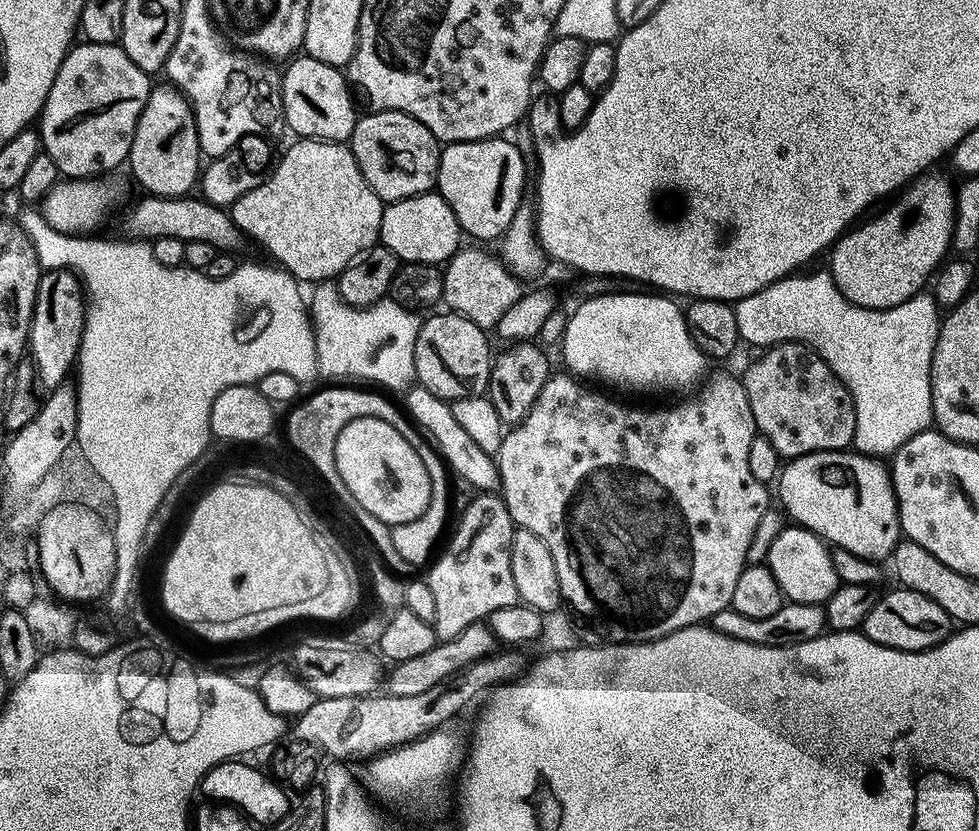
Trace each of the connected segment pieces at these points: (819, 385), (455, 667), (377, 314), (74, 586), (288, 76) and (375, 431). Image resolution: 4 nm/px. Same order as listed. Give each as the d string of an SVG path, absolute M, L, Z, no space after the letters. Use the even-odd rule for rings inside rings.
M785 342L765 352L768 353L754 361L748 373L742 376L757 433L770 438L774 450L778 450L782 458L847 449L854 438L856 411L852 395L838 374L807 346L795 348Z
M487 623L471 624L458 634L458 638L439 641L426 654L418 654L418 658L408 658L401 664L391 665L392 673L386 676L386 692L389 696L413 697L414 694L425 693L428 690L442 684L444 681L451 681L455 674L468 668L472 663L480 659L486 659L495 653L498 648L498 637Z
M320 282L313 288L316 289L313 290L312 296L310 292L310 315L312 318L312 333L316 335L316 371L321 377L325 376L325 378L328 379L325 381L340 382L343 381L340 380L343 376L349 376L349 378L352 379L349 381L352 382L367 382L369 385L379 386L381 389L401 388L401 390L404 390L416 380L416 371L414 370L414 346L416 345L418 330L422 323L421 317L417 315L417 313L398 306L398 302L394 302L391 298L379 300L378 303L372 304L368 308L356 308L354 305L347 304L345 300L340 299L340 293L336 291L336 285L332 282Z
M75 502L54 506L34 533L34 547L39 556L39 575L60 600L96 600L108 592L115 574L114 538L98 513Z
M307 54L297 55L289 59L287 64L288 69L283 69L280 77L285 125L289 129L292 127L297 132L295 135L300 138L333 142L351 141L358 111L356 112L354 93L345 73L326 62L318 62L318 58Z
M373 416L347 421L338 434L334 458L338 474L359 505L384 524L414 522L432 501L432 479L426 474L418 450L414 450L390 422Z

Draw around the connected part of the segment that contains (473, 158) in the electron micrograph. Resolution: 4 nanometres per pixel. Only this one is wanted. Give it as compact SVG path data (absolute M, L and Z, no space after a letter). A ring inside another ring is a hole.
M508 138L467 140L445 144L440 150L440 165L436 171L436 188L440 197L454 210L461 229L473 236L473 241L499 241L510 226L514 214L522 207L524 196L525 153Z

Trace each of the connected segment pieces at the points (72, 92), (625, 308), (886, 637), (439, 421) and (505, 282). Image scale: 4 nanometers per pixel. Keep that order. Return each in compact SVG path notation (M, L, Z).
M119 43L79 44L69 51L62 62L54 78L54 86L50 86L50 94L38 117L42 152L53 159L59 175L70 180L103 177L105 174L112 174L108 172L114 171L119 164L121 167L127 161L142 106L146 106L146 98L154 87L153 81L148 81L151 80L149 73L134 66L134 62L130 62Z
M629 290L615 292L613 296L581 299L580 305L571 309L568 325L558 344L558 348L564 351L564 364L568 367L565 369L577 378L593 376L596 380L609 380L612 384L625 384L628 388L657 388L660 392L695 389L709 371L709 357L692 340L685 313L675 304L677 301L664 294L648 295L652 296Z
M897 589L877 599L874 609L870 610L870 614L864 619L862 631L865 636L890 649L921 652L940 644L952 635L954 622L946 614L946 610L942 610L942 606L917 591Z
M419 386L409 387L406 395L408 395L408 404L406 403L408 415L434 441L435 451L444 457L445 465L451 471L453 468L470 487L476 488L472 490L479 490L484 494L495 493L500 488L500 470L497 461L489 453L484 452L482 446L478 446L478 442L474 442L474 438L470 438L466 430L462 430L462 426L458 426L451 403Z
M468 246L461 247L460 251L454 253L452 257L443 265L442 271L444 274L444 295L442 297L443 303L447 305L451 311L457 312L459 316L470 318L470 322L474 322L480 328L485 330L495 329L502 314L509 310L510 306L518 302L522 295L521 279L514 275L507 264L499 255L493 254L491 256L488 252L483 252L483 247L472 246L476 248L468 248Z

